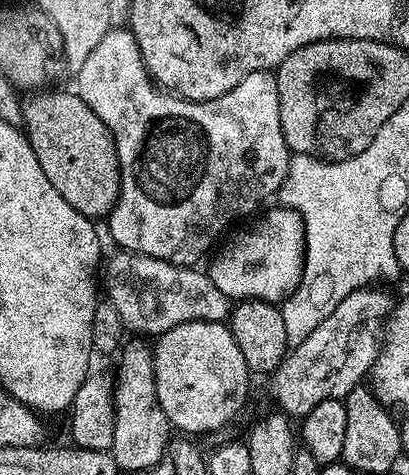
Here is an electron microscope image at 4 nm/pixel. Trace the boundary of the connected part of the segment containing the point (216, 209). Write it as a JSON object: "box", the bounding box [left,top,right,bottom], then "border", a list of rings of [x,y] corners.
{"box":[74,29,290,267],"border":[[[108,29],[106,36],[98,40],[98,48],[86,56],[86,64],[75,71],[74,85],[75,93],[105,122],[117,146],[120,195],[106,217],[106,229],[120,250],[195,267],[199,263],[196,261],[217,245],[216,237],[231,222],[247,214],[255,215],[259,206],[279,191],[288,175],[290,151],[280,127],[276,76],[266,70],[254,72],[230,92],[209,102],[177,98],[152,81],[131,29],[116,29]]]}

